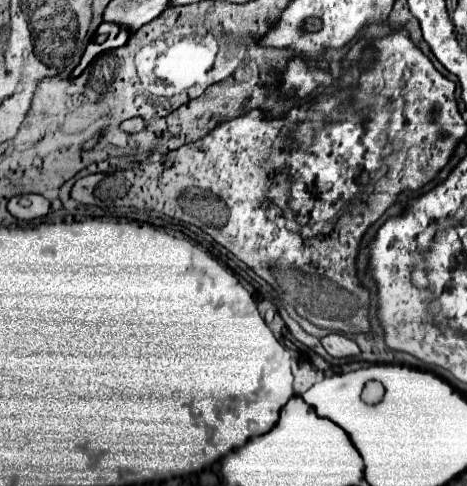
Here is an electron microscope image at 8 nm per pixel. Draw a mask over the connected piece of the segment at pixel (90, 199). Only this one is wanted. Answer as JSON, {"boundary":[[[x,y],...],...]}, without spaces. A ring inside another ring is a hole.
{"boundary":[[[96,173],[96,175],[88,175],[88,177],[82,177],[74,183],[72,187],[72,193],[70,197],[76,199],[78,203],[84,203],[84,205],[94,205],[96,203],[96,197],[94,197],[94,189],[96,185],[104,179],[104,173]]]}

